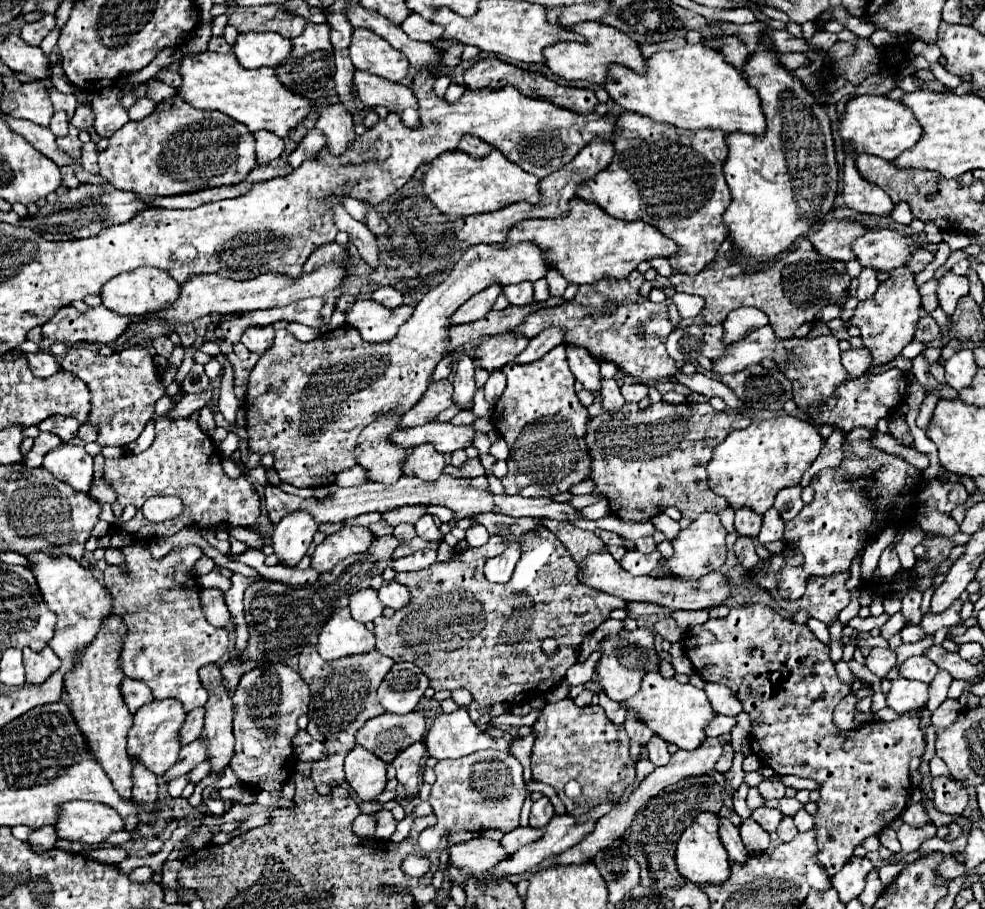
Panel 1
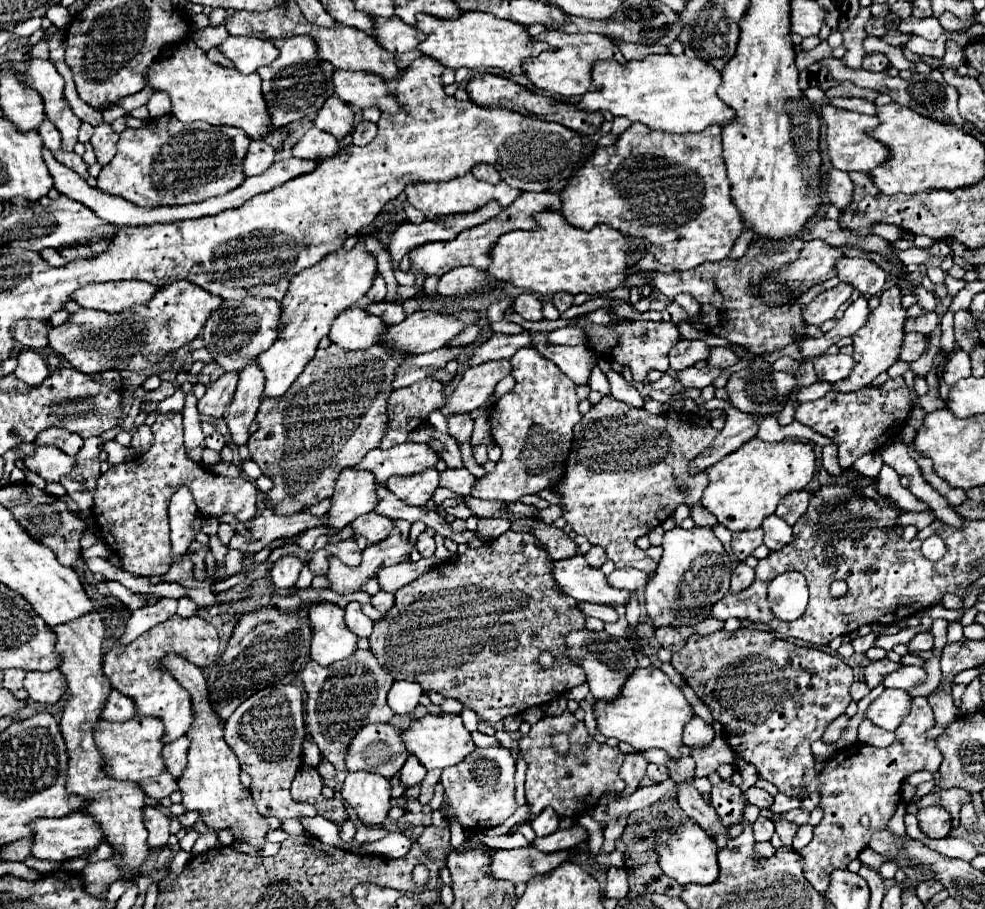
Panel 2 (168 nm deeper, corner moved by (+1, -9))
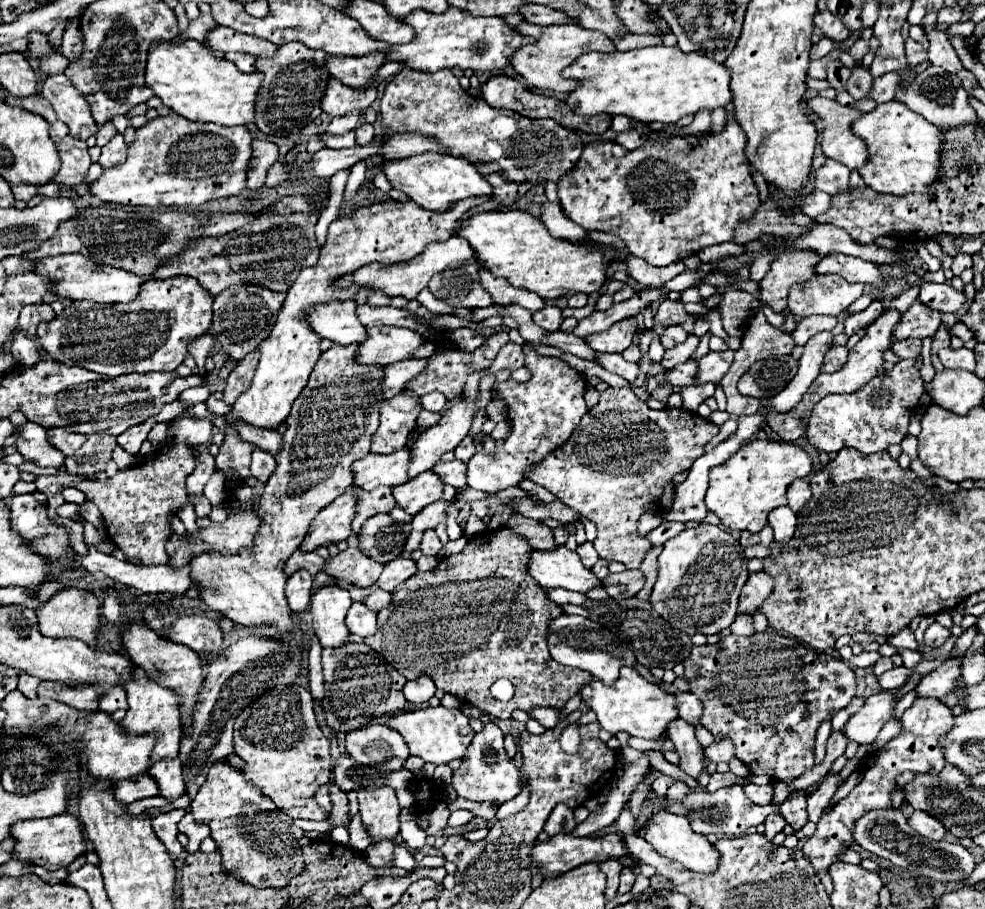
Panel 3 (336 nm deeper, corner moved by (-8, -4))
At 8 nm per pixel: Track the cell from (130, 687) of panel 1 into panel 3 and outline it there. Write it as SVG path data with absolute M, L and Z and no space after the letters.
M112 686L104 692L100 700L100 710L108 712L116 722L120 722L126 716L126 708L128 708L128 700L122 686Z

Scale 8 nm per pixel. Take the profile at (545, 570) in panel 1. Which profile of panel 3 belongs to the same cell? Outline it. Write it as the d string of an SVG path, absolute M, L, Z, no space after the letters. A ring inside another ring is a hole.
M512 528L500 530L490 530L484 536L468 540L462 552L444 558L434 570L416 572L408 578L408 582L392 592L390 606L378 612L378 632L364 638L364 642L382 654L406 680L414 680L422 674L430 676L436 688L478 706L488 716L510 718L514 710L532 710L538 706L562 708L592 680L592 674L572 666L560 666L546 652L544 638L548 638L548 626L552 618L564 612L564 608L552 602L548 590L528 574L532 548L526 538L520 538ZM498 678L508 678L514 684L516 694L512 700L500 702L490 696L490 686Z

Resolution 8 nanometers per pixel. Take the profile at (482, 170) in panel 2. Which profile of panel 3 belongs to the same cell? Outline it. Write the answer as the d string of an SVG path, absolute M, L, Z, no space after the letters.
M488 174L488 184L494 190L494 200L508 206L518 198L518 184L516 182L504 182L504 178L500 178L500 174Z

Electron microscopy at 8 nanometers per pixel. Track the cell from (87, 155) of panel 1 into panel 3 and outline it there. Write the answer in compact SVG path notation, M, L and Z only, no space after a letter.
M66 136L62 142L56 144L56 148L58 148L58 154L62 160L62 168L58 170L54 180L64 186L86 184L86 172L92 164L86 142Z

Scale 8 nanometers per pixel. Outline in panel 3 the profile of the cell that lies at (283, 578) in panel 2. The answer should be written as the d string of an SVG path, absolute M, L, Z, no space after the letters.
M308 570L294 572L286 582L286 598L294 612L304 612L312 594L312 576Z

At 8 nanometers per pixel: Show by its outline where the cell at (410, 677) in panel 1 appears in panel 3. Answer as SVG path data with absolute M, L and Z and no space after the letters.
M420 676L416 680L410 680L406 682L404 686L404 696L408 702L414 702L414 704L422 704L422 702L428 702L436 692L436 686L432 682L432 678L428 676Z

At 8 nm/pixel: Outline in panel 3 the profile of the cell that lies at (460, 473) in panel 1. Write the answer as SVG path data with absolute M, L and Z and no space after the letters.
M454 458L452 462L438 462L434 466L434 472L440 474L440 480L444 484L450 484L454 488L464 488L466 486L466 464Z

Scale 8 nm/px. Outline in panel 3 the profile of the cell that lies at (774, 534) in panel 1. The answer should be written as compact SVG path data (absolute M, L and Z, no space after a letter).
M778 506L770 512L768 524L774 528L774 540L786 544L792 540L796 530L796 514L788 506Z

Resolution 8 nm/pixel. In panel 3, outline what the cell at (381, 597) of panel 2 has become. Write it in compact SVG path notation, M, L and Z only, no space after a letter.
M376 588L376 590L364 600L364 604L366 604L372 612L378 612L378 610L386 608L390 602L392 602L392 594L388 594L388 592L380 590L380 588Z

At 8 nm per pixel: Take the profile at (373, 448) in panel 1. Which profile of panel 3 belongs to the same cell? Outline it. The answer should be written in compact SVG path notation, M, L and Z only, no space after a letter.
M352 484L344 494L340 494L330 506L320 510L320 514L312 520L310 530L300 544L300 550L312 552L316 546L326 546L330 542L346 540L352 534L352 520L356 516L358 498L356 492L360 486Z

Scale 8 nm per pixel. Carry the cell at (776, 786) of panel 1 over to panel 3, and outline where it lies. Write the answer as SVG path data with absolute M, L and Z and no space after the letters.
M746 784L744 786L744 792L746 796L756 802L756 804L770 804L772 802L772 784L768 786L756 786L756 784Z

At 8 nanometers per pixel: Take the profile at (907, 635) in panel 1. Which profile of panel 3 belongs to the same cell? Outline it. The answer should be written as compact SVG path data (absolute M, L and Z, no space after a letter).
M932 624L932 626L928 626L928 630L924 634L924 640L926 640L926 646L938 648L948 640L948 636L950 636L948 628L942 628L940 624Z

